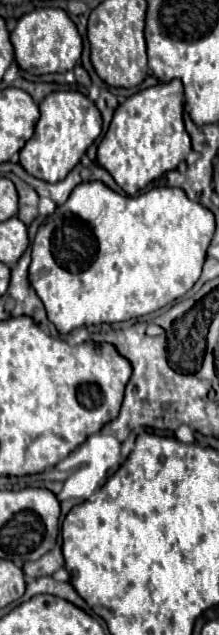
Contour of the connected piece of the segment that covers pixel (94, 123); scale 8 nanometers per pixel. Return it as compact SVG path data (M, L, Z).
M54 91L40 103L40 119L36 123L32 139L20 151L20 165L36 179L58 183L78 165L100 131L100 111L86 95L78 91Z

